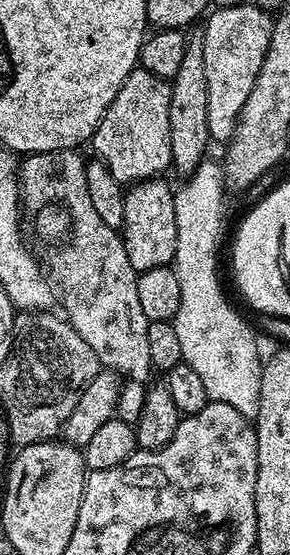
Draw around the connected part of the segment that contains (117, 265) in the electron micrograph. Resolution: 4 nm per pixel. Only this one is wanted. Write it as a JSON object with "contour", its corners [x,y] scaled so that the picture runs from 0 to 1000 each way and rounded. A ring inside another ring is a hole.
{"contour":[[[266,268],[166,272],[69,288],[79,402],[114,414],[110,443],[190,512],[203,546],[224,551],[221,573],[328,629],[352,663],[386,663],[434,685],[510,692],[531,681],[534,663],[507,623],[514,573],[493,564],[493,550],[479,550],[479,490],[452,477],[452,463],[438,463],[407,411],[362,404],[314,369],[297,288],[279,286],[279,276]]]}

